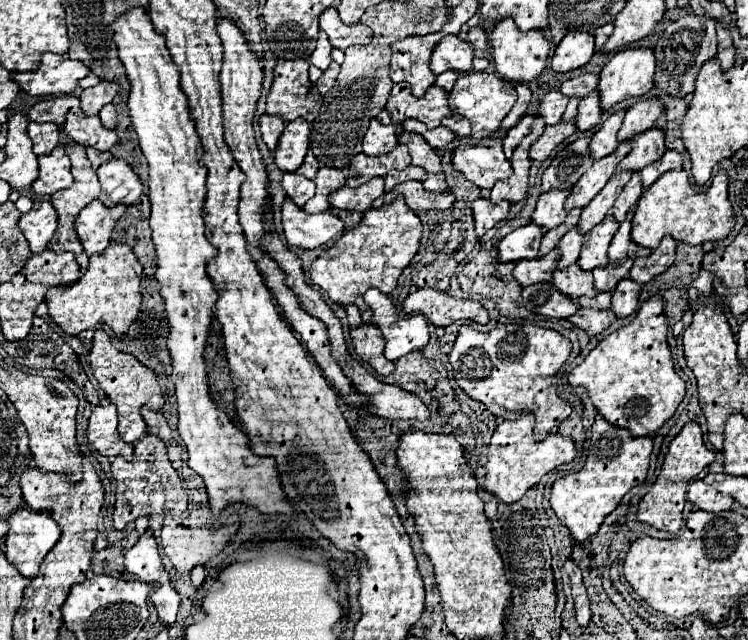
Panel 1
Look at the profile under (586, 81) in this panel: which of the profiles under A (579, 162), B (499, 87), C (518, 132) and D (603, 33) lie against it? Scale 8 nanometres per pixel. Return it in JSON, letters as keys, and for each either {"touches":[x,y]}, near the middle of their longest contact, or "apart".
{"A":"apart","B":"apart","C":"apart","D":"apart"}

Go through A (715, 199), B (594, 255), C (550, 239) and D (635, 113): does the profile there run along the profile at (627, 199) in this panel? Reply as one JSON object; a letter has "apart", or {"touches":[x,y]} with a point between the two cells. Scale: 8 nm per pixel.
{"A":{"touches":[639,198]},"B":{"touches":[615,218]},"C":"apart","D":"apart"}

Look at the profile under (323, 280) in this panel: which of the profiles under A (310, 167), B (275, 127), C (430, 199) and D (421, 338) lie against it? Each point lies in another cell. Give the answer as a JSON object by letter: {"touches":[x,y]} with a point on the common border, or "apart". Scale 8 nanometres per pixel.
{"A":"apart","B":"apart","C":{"touches":[405,201]},"D":{"touches":[366,301]}}

